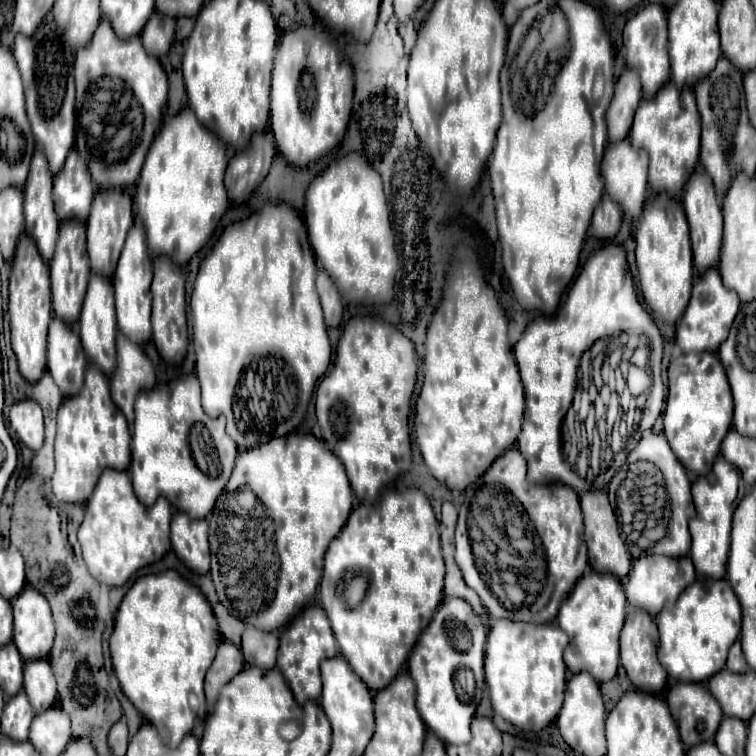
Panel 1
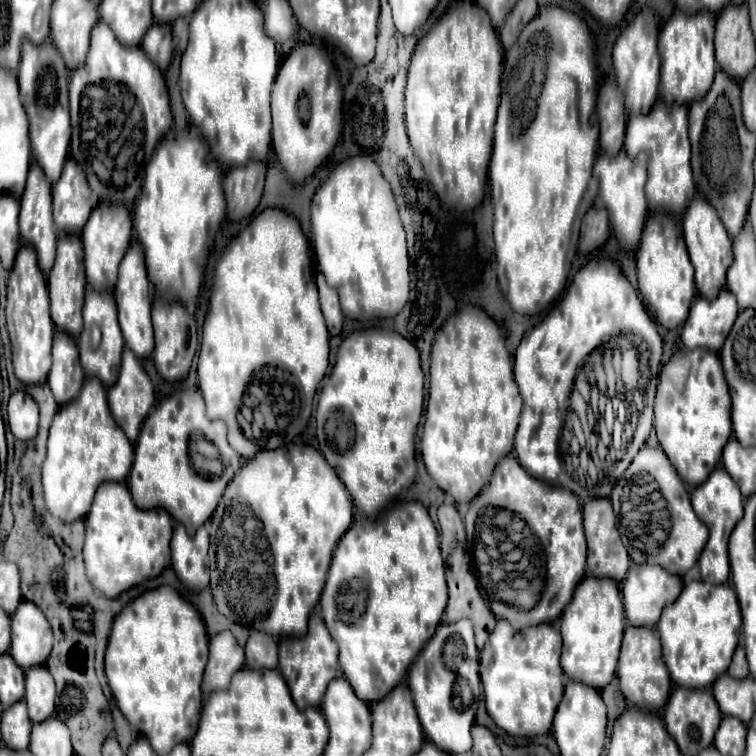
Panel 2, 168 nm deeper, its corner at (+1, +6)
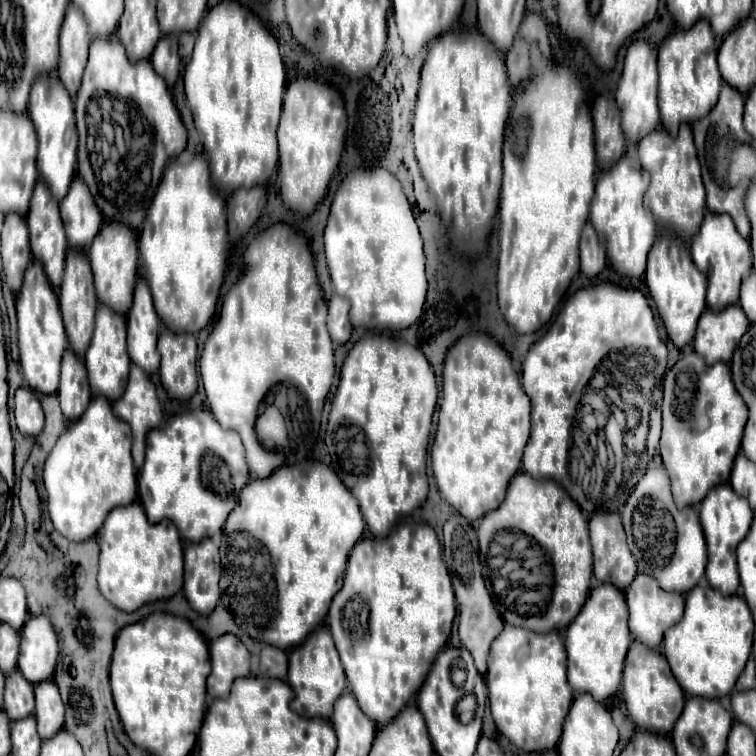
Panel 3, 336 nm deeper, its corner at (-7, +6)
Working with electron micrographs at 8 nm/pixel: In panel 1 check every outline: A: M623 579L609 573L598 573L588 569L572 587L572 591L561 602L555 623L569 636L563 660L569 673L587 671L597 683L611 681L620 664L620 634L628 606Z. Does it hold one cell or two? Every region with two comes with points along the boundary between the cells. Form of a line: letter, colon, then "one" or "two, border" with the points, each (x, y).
A: one

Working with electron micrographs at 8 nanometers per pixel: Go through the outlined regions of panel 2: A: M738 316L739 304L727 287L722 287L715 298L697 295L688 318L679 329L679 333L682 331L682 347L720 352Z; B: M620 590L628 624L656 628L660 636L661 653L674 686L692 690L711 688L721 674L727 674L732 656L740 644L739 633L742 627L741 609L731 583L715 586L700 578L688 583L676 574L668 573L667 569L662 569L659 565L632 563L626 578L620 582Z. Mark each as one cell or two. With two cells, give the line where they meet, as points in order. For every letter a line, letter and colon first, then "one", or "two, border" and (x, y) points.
A: one
B: two, border (684, 581), (679, 594), (661, 611), (656, 627)

